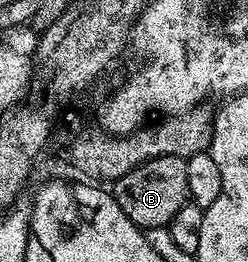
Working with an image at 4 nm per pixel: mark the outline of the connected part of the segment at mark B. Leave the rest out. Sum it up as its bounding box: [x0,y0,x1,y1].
[112,156,189,230]

